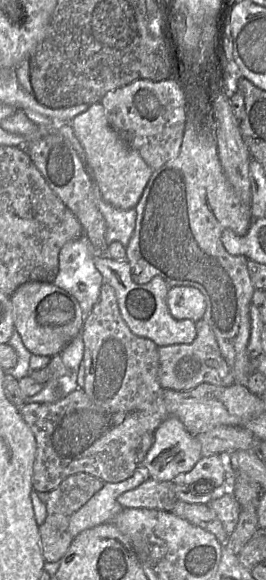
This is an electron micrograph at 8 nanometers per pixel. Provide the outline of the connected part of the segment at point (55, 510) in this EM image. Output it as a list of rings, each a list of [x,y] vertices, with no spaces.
[[[80,472],[67,477],[49,493],[49,499],[46,502],[47,516],[44,523],[39,526],[40,547],[45,562],[57,562],[64,556],[73,540],[68,529],[70,517],[102,489],[104,483],[100,478]]]

